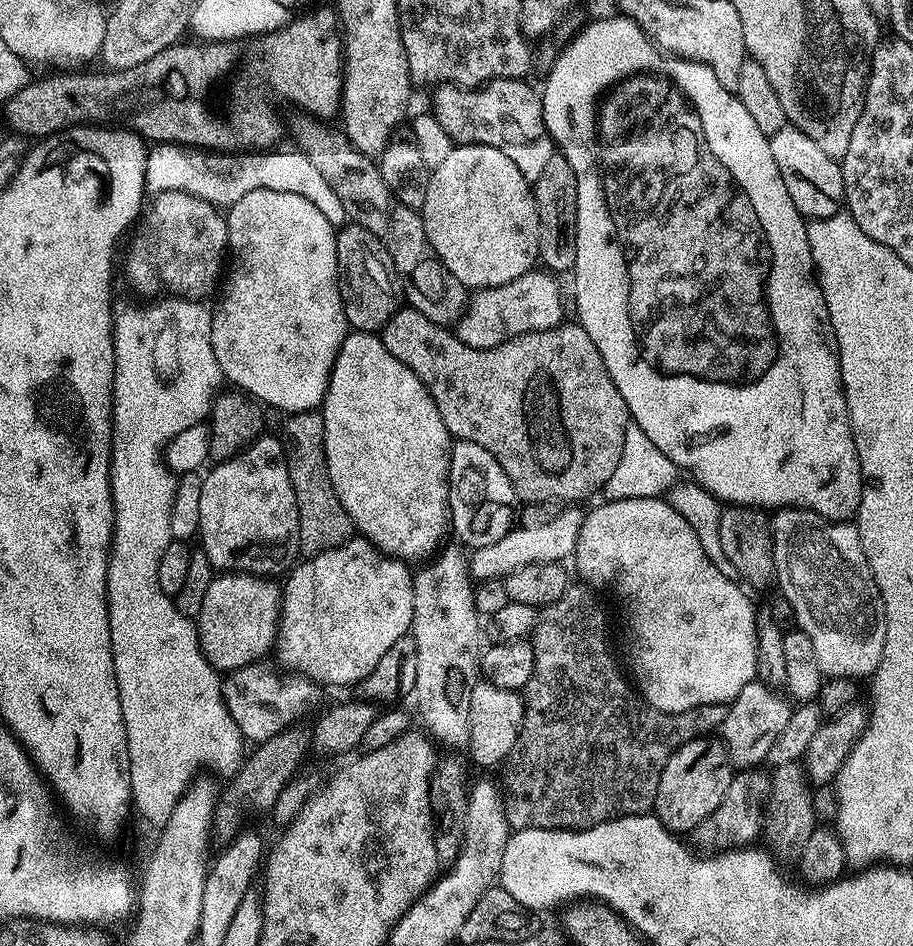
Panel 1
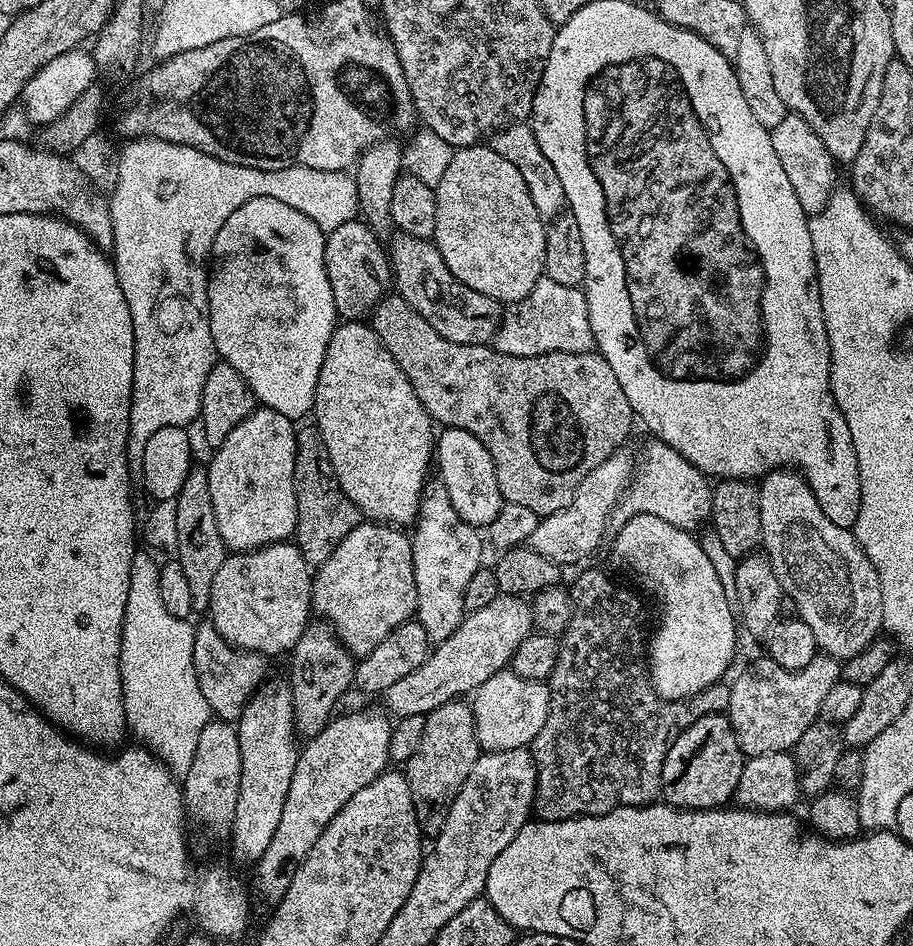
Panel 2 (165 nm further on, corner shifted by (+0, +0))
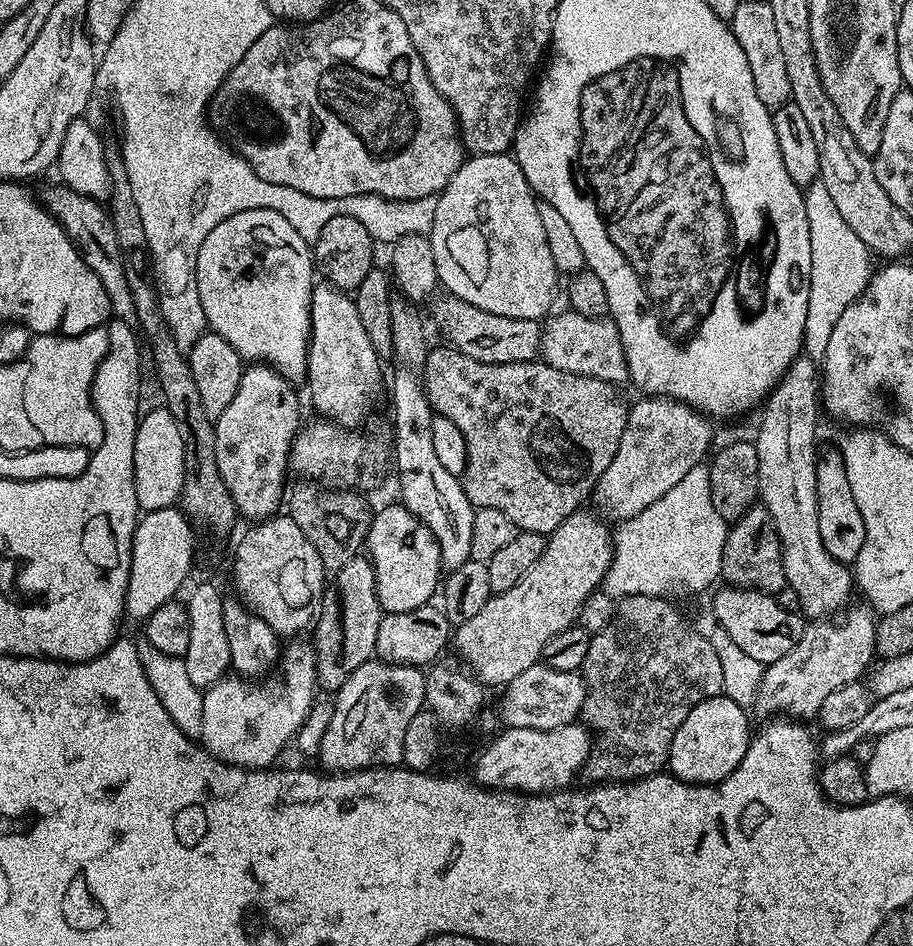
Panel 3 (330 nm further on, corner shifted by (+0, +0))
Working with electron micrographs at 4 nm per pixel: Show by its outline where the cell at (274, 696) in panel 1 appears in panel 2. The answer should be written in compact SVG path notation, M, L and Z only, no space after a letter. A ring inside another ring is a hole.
M210 622L197 623L195 629L194 674L198 678L198 688L202 690L213 717L229 722L239 721L246 702L269 675L269 661L258 652L247 652L226 642Z

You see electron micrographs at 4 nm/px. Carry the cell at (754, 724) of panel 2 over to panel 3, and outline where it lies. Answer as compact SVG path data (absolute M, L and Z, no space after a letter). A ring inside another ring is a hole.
M852 606L843 613L842 619L844 624L835 624L837 621L832 618L805 623L804 637L794 650L765 667L755 711L768 716L764 718L776 718L781 714L788 718L815 717L829 694L847 684L857 683L871 669L876 656L877 617L873 609Z

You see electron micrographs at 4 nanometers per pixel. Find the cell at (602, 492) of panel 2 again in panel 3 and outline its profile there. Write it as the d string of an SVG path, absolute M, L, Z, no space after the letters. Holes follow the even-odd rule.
M648 396L642 399L629 407L618 451L594 489L594 501L620 522L632 519L653 505L694 466L703 463L713 447L714 430L705 413L671 397Z

